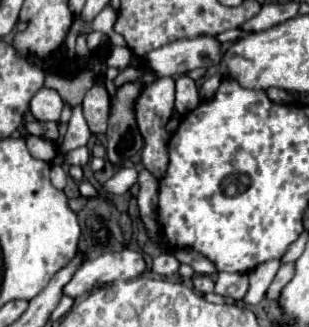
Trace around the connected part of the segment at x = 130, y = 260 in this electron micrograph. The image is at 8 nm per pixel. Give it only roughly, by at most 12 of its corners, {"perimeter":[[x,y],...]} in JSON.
{"perimeter":[[123,248],[85,260],[65,286],[79,298],[145,272],[139,252]]}

